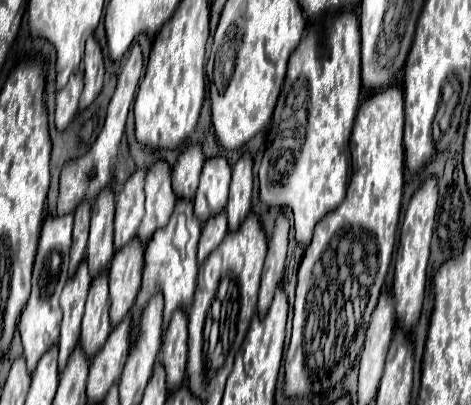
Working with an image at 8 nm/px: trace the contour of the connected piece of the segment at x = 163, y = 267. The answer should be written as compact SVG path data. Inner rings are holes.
M178 200L174 214L170 218L170 222L164 228L158 228L154 232L154 236L148 240L146 244L146 254L144 254L144 278L142 278L142 288L138 292L136 304L132 308L132 328L136 328L138 324L138 312L142 312L142 304L146 304L146 300L150 300L150 296L154 296L156 292L164 294L164 328L170 322L170 316L176 308L184 308L186 312L190 310L192 304L192 296L194 296L194 284L196 284L196 276L198 276L198 264L196 264L196 246L198 246L198 238L200 238L200 230L202 224L200 220L194 216L194 208L190 200ZM178 214L186 216L188 222L188 232L190 232L190 240L188 240L188 254L180 254L180 250L172 244L172 232L176 226L176 218Z

